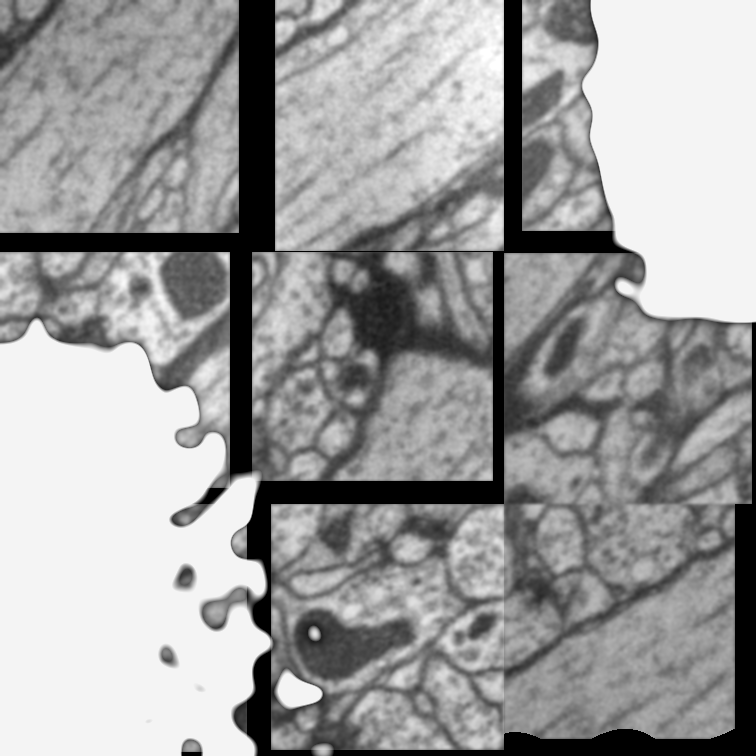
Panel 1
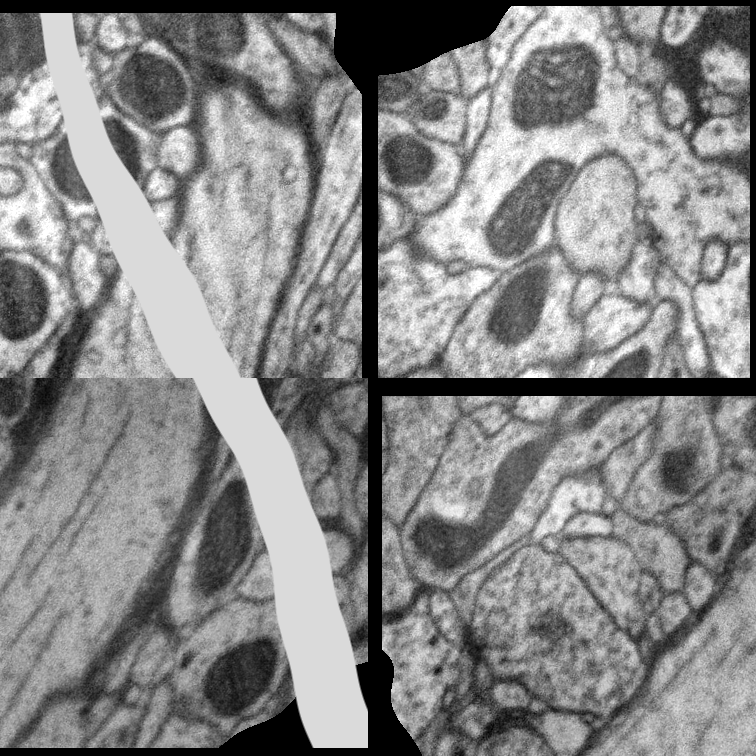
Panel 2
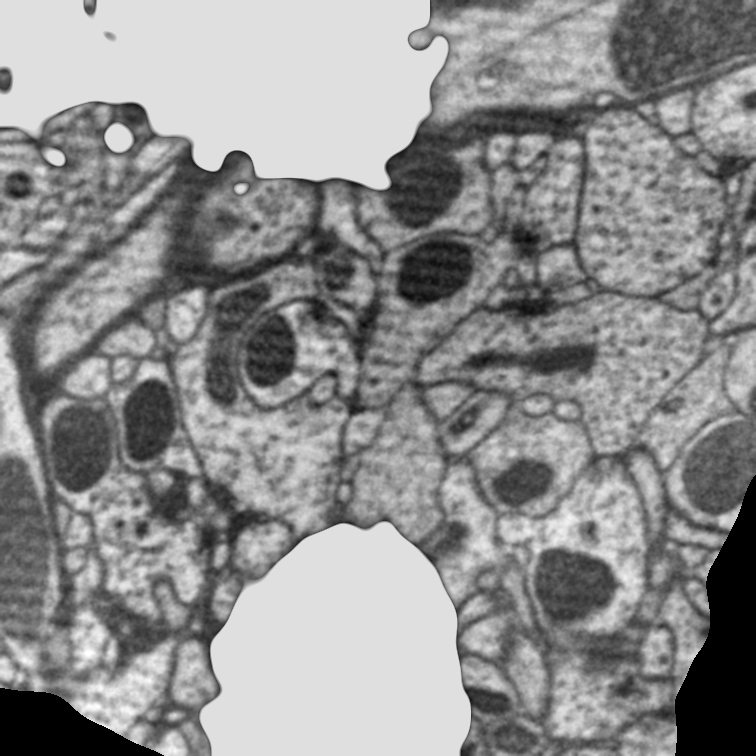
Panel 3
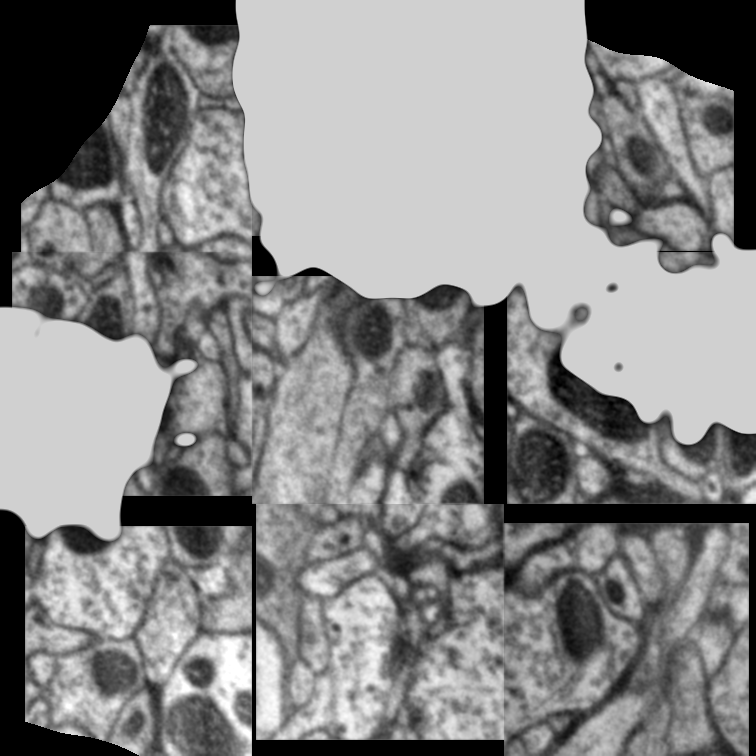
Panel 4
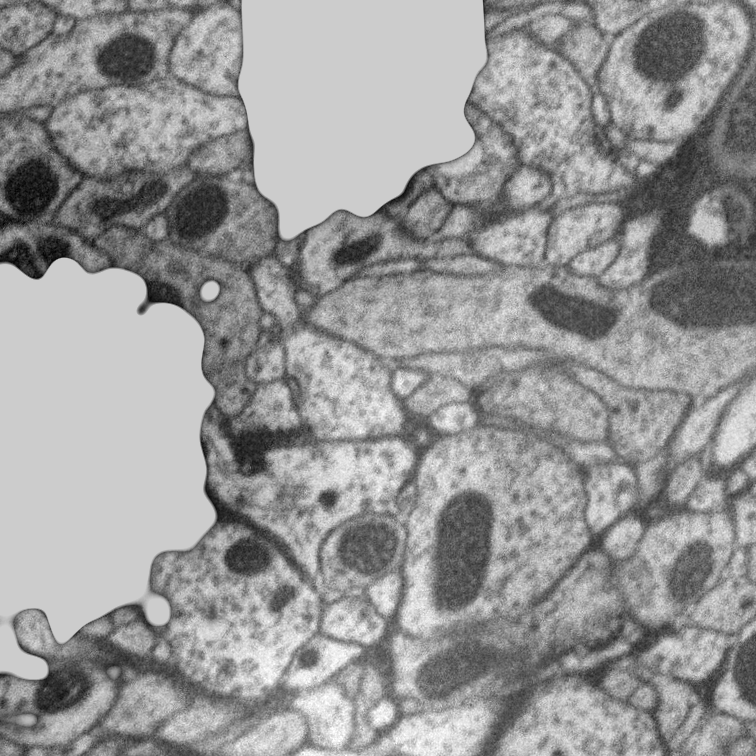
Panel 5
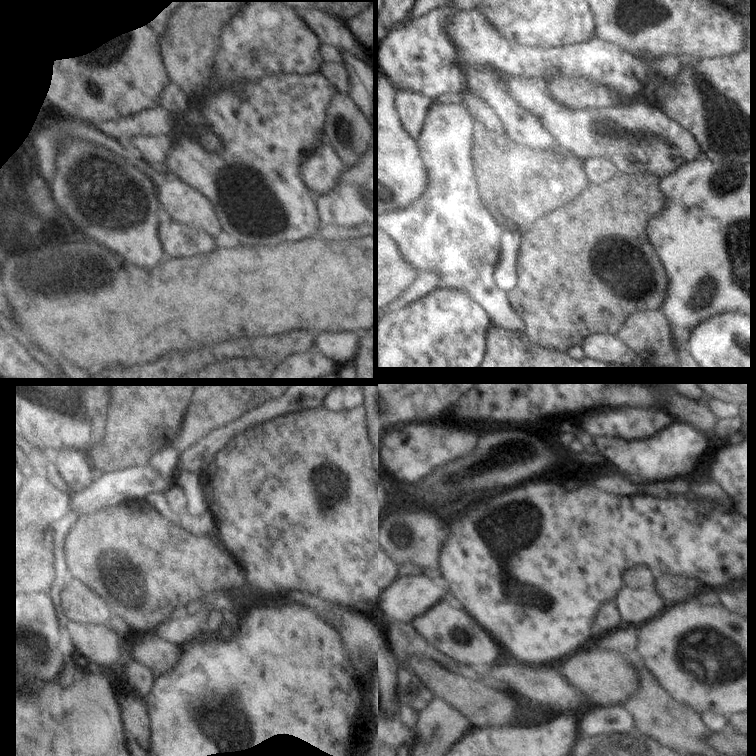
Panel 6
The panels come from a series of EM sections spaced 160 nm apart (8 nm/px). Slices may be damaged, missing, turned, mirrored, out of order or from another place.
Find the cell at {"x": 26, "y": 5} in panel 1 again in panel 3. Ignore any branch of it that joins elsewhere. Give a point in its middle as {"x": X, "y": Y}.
{"x": 131, "y": 336}

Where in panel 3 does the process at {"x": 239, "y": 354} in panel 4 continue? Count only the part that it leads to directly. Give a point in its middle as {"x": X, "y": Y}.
{"x": 467, "y": 426}

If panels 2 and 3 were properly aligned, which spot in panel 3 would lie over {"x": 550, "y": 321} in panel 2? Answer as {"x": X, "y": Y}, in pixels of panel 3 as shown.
{"x": 476, "y": 452}

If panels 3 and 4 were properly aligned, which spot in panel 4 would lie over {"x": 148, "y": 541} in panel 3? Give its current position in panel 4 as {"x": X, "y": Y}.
{"x": 491, "y": 685}

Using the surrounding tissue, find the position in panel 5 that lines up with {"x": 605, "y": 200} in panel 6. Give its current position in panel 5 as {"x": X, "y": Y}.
{"x": 167, "y": 248}

